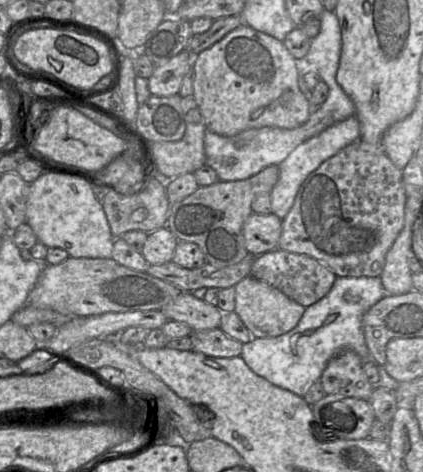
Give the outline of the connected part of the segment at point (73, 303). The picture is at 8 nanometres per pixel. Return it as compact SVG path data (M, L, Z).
M69 257L57 265L46 264L27 304L65 316L89 317L105 313L160 310L182 291L172 284L120 265L112 258Z

